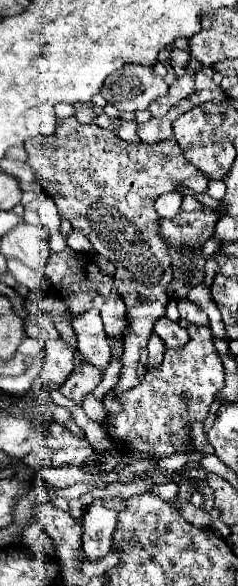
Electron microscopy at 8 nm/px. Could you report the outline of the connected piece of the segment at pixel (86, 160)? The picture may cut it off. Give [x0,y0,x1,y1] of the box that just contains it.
[25,116,209,394]

